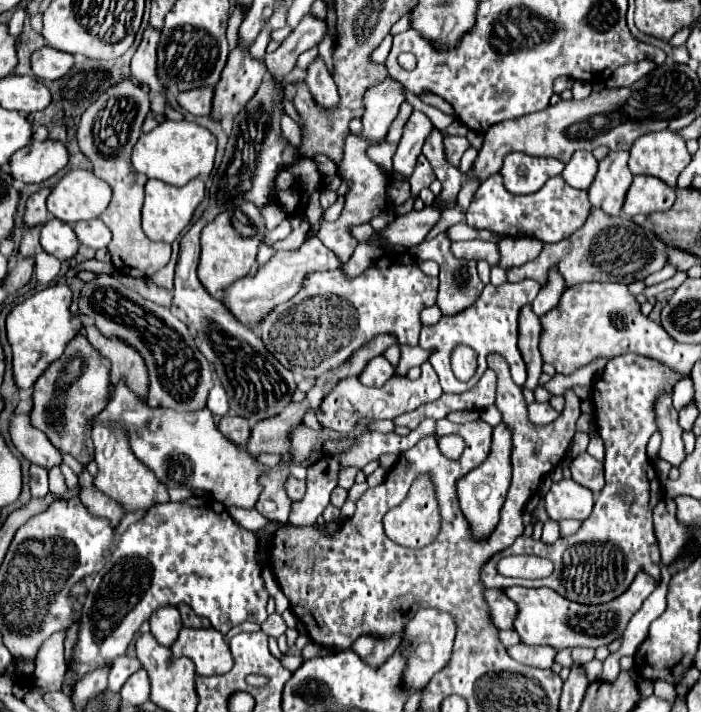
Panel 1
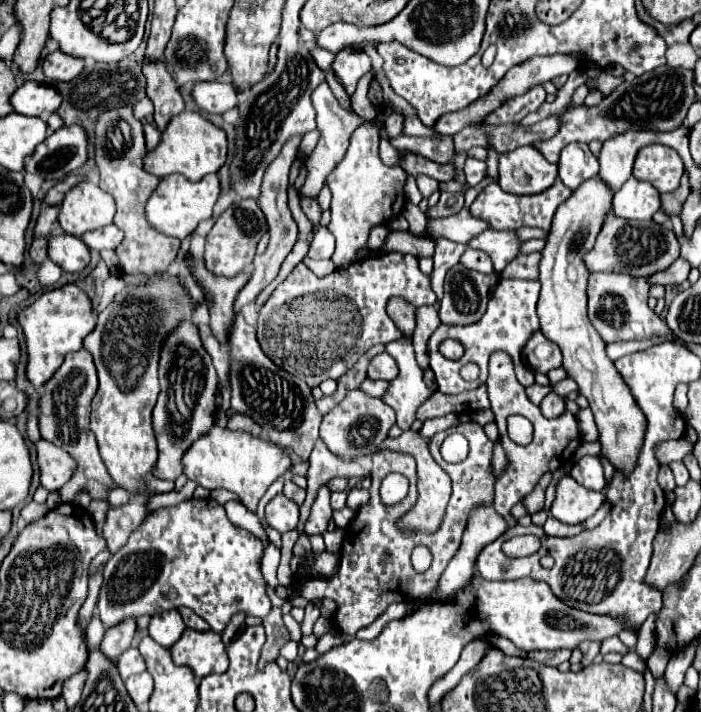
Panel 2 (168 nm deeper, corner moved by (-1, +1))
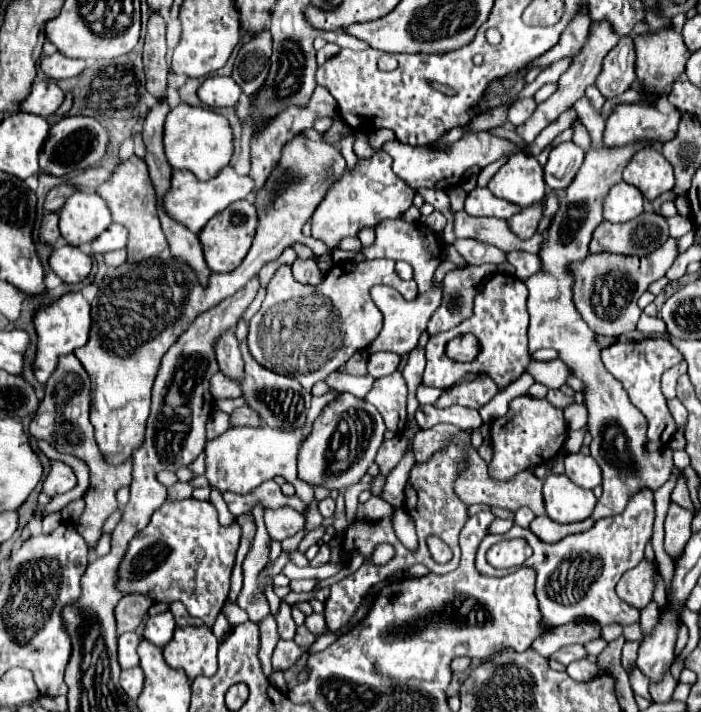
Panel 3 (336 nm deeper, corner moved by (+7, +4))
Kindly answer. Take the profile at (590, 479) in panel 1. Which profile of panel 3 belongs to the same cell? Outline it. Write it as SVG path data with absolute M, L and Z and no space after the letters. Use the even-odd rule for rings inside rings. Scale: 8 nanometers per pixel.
M567 454L565 474L581 488L593 490L597 484L601 484L601 468L597 466L597 462L591 456Z

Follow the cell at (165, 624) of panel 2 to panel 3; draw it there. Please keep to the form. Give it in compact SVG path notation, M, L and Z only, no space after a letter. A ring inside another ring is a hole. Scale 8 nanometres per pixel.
M167 610L163 614L157 614L157 616L147 618L143 636L149 642L153 642L155 646L163 648L173 638L173 632L175 632L175 620L173 620L173 614Z

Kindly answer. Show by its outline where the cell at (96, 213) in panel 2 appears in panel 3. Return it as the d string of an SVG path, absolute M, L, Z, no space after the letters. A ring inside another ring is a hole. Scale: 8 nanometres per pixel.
M77 190L59 210L59 230L67 244L89 244L111 224L111 212L97 192Z

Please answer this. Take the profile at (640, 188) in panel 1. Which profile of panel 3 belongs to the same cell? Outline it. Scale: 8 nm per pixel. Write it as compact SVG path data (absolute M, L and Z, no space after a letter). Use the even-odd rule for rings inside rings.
M619 182L611 188L611 192L605 198L605 220L609 222L627 222L637 218L643 212L645 198L639 188Z

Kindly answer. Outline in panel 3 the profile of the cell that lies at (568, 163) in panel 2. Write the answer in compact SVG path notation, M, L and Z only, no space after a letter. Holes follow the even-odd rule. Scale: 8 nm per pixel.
M575 142L555 146L545 164L545 182L553 190L565 190L581 168L585 152Z

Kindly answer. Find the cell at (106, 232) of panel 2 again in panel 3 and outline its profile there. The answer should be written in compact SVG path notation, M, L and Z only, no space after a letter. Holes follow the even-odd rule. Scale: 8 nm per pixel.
M111 224L103 234L99 234L93 242L91 242L91 250L97 254L109 252L109 250L119 250L125 248L127 244L127 230L119 224Z

